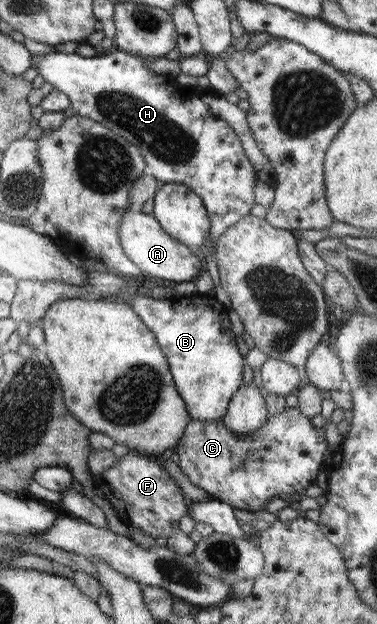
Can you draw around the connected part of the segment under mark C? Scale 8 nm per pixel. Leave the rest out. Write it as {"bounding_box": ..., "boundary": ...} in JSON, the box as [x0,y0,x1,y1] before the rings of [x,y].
{"bounding_box":[178,407,330,515],"boundary":[[[287,407],[279,415],[268,416],[267,423],[253,433],[238,436],[225,427],[223,420],[217,423],[193,421],[186,427],[185,434],[178,443],[179,466],[188,480],[206,491],[213,499],[260,515],[270,500],[281,494],[300,497],[309,486],[315,484],[319,468],[327,461],[330,451],[323,429],[315,428],[311,420],[297,407]]]}

